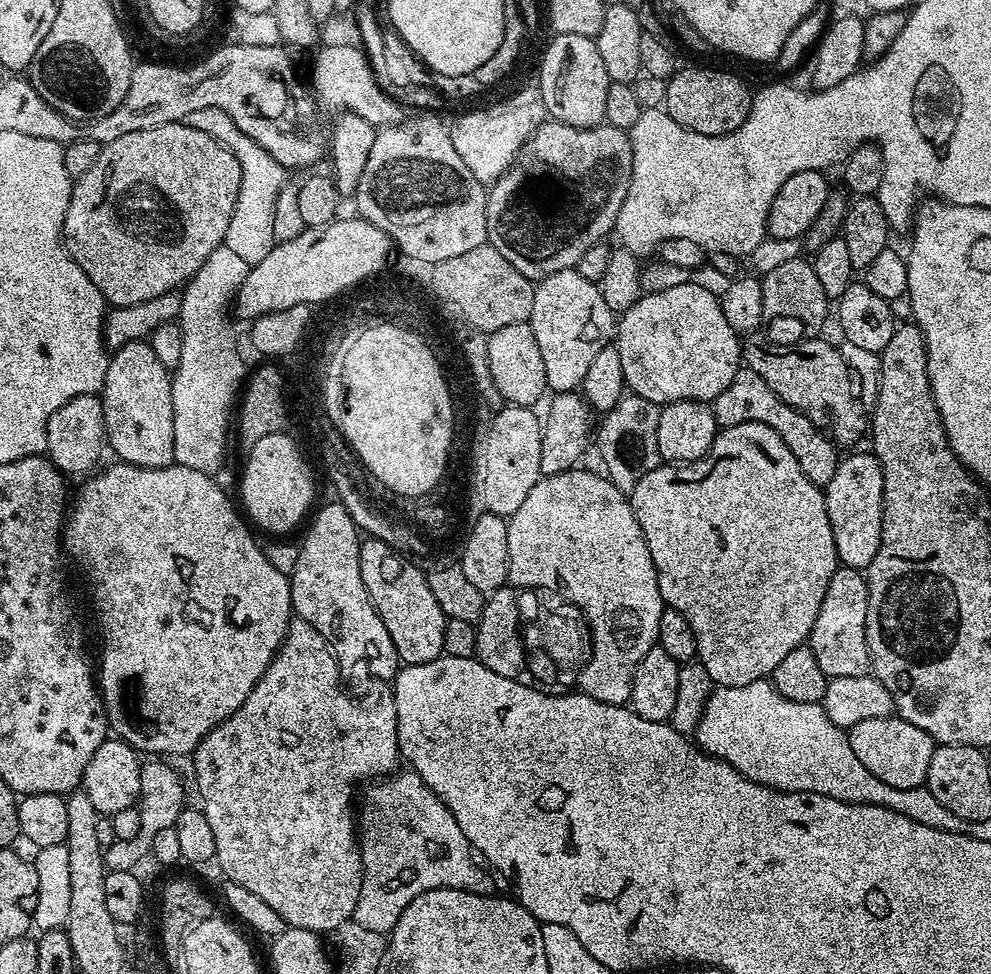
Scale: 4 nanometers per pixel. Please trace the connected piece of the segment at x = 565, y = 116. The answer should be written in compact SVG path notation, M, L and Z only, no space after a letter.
M556 34L551 38L540 64L538 83L545 113L555 123L575 128L595 128L605 123L606 90L610 81L595 39L582 34Z

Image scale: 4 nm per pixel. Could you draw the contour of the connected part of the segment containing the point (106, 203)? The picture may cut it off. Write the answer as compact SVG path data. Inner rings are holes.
M186 122L154 126L150 130L134 130L134 134L122 134L122 138L114 138L114 142L103 145L98 154L98 162L86 170L86 174L75 177L72 186L72 197L64 215L64 230L62 243L72 261L98 286L105 301L112 308L134 306L138 302L146 302L150 298L158 298L162 294L179 289L185 282L191 280L194 273L210 258L212 251L224 242L224 235L230 226L232 212L236 209L236 199L240 189L241 166L210 134L202 134L202 130L194 130Z

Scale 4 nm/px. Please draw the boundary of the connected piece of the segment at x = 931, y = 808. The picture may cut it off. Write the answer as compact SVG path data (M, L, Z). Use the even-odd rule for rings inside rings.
M771 679L750 682L746 686L733 688L717 687L708 699L706 710L700 724L696 727L694 740L709 756L716 756L730 766L734 766L743 776L768 788L777 788L780 792L822 792L830 798L844 800L848 804L873 804L894 810L914 822L922 822L922 826L930 826L934 830L952 832L952 824L964 821L930 794L927 786L898 790L894 786L886 786L882 778L874 778L862 762L858 762L854 750L848 741L847 731L834 726L824 713L823 703L807 704L806 702L790 702L782 698Z

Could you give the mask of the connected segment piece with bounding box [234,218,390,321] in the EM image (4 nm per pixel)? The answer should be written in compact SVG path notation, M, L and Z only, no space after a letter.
M337 218L317 235L320 236L317 240L312 236L315 235L305 230L292 241L277 243L262 262L249 267L246 282L242 282L234 301L235 307L240 307L242 319L255 321L268 312L295 304L317 306L323 300L336 300L344 285L359 280L360 276L372 278L375 273L383 273L382 262L390 258L389 233L367 220Z

